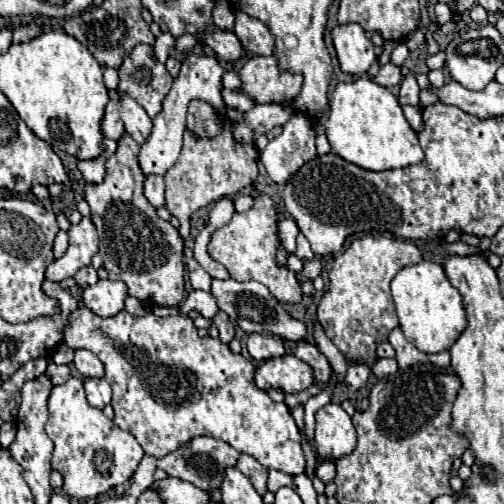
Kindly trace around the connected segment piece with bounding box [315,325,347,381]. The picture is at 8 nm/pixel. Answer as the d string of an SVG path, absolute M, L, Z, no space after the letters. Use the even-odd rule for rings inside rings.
M317 325L315 327L315 341L317 341L317 349L329 359L329 363L331 363L331 367L333 367L333 371L339 375L339 381L343 379L343 375L345 375L345 367L347 367L347 361L345 361L345 357L343 357L343 353L325 337L325 333L323 333L323 329L321 329L321 325Z

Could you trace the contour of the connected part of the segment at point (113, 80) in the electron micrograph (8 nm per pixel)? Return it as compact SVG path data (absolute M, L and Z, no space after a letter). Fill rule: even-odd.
M104 67L103 82L108 90L116 90L119 82L118 71L110 67Z

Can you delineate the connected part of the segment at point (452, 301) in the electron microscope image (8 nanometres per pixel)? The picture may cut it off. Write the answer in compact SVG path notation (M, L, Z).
M421 261L403 267L391 281L391 293L405 337L423 353L439 353L449 349L467 327L461 293L451 285L445 269L435 261Z

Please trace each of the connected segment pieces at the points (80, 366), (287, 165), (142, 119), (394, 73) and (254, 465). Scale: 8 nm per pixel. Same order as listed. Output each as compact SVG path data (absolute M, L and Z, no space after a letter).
M79 349L75 351L75 359L73 359L77 371L83 375L83 377L103 377L103 363L91 353L91 351L85 351L85 349Z
M305 113L291 115L283 133L267 143L261 153L269 177L275 183L285 183L305 161L313 159L315 151L315 127Z
M119 93L119 101L121 101L121 119L125 123L125 131L137 143L143 143L149 137L149 131L151 131L151 119L149 119L149 115L127 93Z
M393 63L383 65L383 67L381 67L381 71L379 71L379 73L377 73L377 77L375 77L375 81L377 81L379 85L383 85L383 87L399 85L399 83L401 83L401 79L403 79L401 69L399 69L397 65L393 65Z
M241 455L239 457L239 461L237 461L237 465L239 465L239 471L253 483L253 487L255 487L255 491L259 493L259 495L265 495L267 493L267 467L263 467L257 459L253 459L251 455Z

